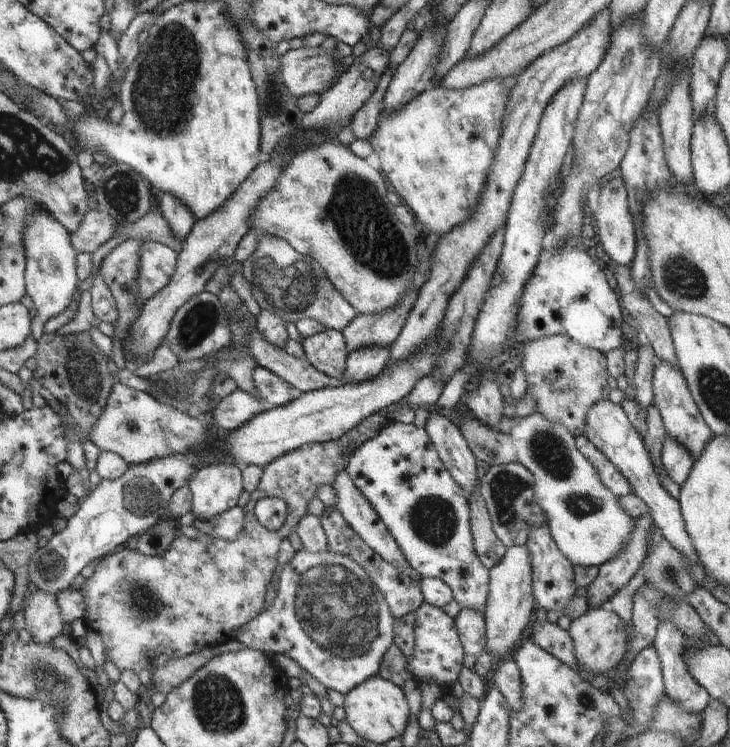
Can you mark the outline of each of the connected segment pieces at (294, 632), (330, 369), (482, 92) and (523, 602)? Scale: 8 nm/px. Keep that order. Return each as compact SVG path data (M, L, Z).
M301 548L282 566L279 585L272 606L242 624L233 640L253 650L286 654L326 689L342 695L377 676L384 654L394 643L395 618L354 560L331 551L312 553Z
M327 329L301 343L306 354L305 360L319 372L326 374L329 378L340 378L344 376L348 350L341 332Z
M506 79L487 80L484 84L469 86L467 89L456 90L447 89L438 86L429 86L424 89L418 96L415 96L407 105L401 106L395 113L382 110L378 119L378 124L373 135L369 138L373 152L378 154L381 162L381 170L387 175L392 186L396 189L400 200L408 206L408 208L416 214L416 218L422 222L422 231L430 238L438 238L438 236L446 234L449 230L456 228L465 220L468 220L475 211L478 195L481 193L482 187L485 185L487 174L489 173L491 164L494 160L495 150L498 146L498 140L501 137L502 117L505 113L506 105L509 102L509 90L512 89L506 84Z
M525 545L506 550L502 561L489 570L489 594L483 616L486 630L486 652L497 659L511 655L519 644L526 626L530 624L532 609L536 608L532 587L532 560Z

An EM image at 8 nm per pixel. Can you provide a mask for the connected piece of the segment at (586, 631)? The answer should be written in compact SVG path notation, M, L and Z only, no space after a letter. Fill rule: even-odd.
M603 607L589 609L580 618L572 619L568 634L574 640L574 654L578 664L594 674L606 674L618 666L623 660L630 626L614 612L606 611Z

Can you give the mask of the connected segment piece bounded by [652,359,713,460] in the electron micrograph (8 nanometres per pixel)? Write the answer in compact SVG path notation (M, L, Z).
M657 359L653 370L653 405L658 409L668 438L674 438L678 446L690 452L692 460L698 460L706 448L706 444L713 438L710 428L706 425L696 402L692 399L688 385L682 371L669 362Z

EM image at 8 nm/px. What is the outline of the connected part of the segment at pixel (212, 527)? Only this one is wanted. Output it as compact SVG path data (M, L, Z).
M235 507L211 521L196 519L193 526L205 537L234 541L243 532L244 520L243 508Z

